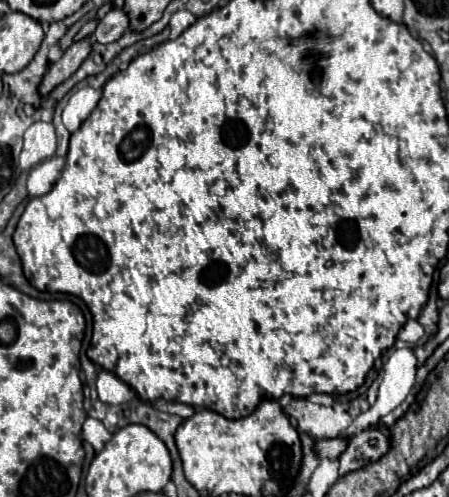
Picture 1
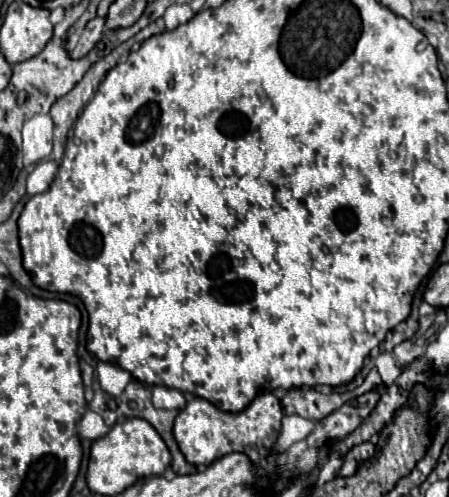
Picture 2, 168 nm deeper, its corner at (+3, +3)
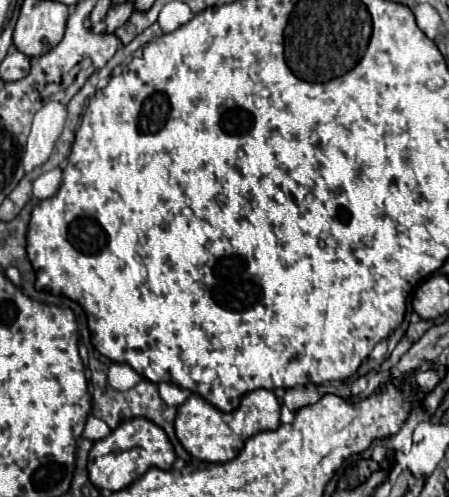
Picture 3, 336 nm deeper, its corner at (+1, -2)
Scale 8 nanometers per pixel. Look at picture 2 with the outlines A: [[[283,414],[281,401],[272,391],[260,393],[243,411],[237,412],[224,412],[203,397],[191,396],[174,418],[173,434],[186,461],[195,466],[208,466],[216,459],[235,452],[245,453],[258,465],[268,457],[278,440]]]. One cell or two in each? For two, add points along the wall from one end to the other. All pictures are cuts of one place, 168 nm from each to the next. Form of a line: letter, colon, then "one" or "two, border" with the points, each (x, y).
A: one

